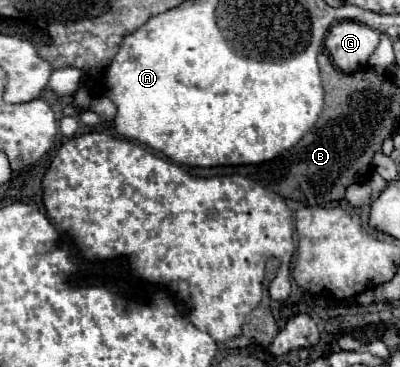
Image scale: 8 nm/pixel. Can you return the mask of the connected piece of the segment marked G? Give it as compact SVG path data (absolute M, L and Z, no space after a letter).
M340 21L326 35L326 49L344 73L368 67L368 57L380 42L379 33L358 21Z

